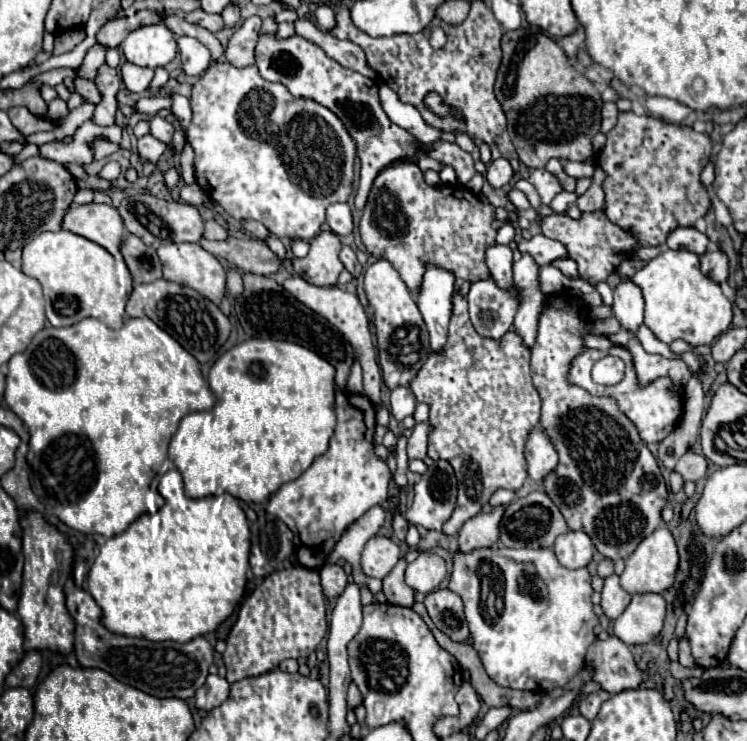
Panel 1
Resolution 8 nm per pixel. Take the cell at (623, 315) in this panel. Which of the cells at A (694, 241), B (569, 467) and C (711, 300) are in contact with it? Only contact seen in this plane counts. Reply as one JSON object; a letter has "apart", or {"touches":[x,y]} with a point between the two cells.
{"A":"apart","B":{"touches":[618,320]},"C":{"touches":[643,297]}}

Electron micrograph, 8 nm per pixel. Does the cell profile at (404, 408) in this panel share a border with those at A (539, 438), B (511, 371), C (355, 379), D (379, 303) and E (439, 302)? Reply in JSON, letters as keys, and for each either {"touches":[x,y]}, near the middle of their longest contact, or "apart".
{"A":"apart","B":{"touches":[413,394]},"C":"apart","D":{"touches":[398,386]},"E":"apart"}

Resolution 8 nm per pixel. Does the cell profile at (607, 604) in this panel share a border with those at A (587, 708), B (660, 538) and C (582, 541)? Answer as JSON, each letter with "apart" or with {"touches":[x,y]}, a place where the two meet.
{"A":"apart","B":{"touches":[623,588]},"C":"apart"}

